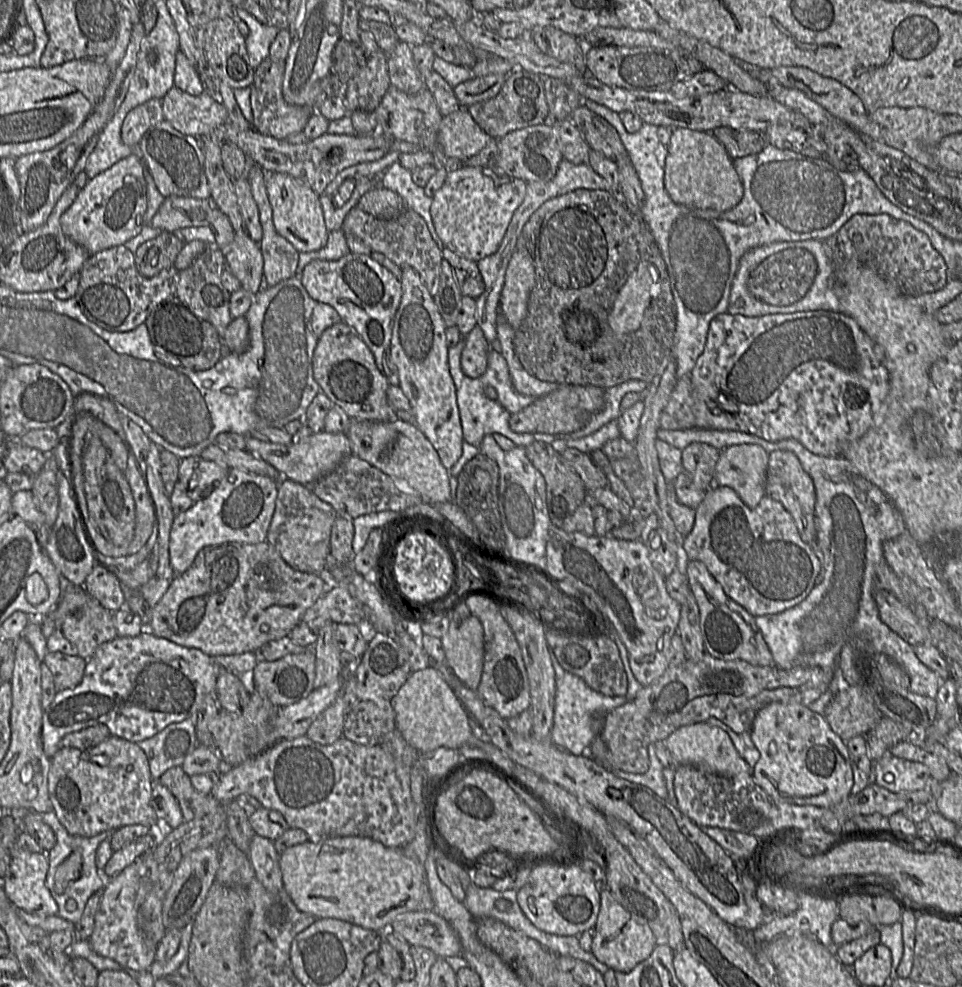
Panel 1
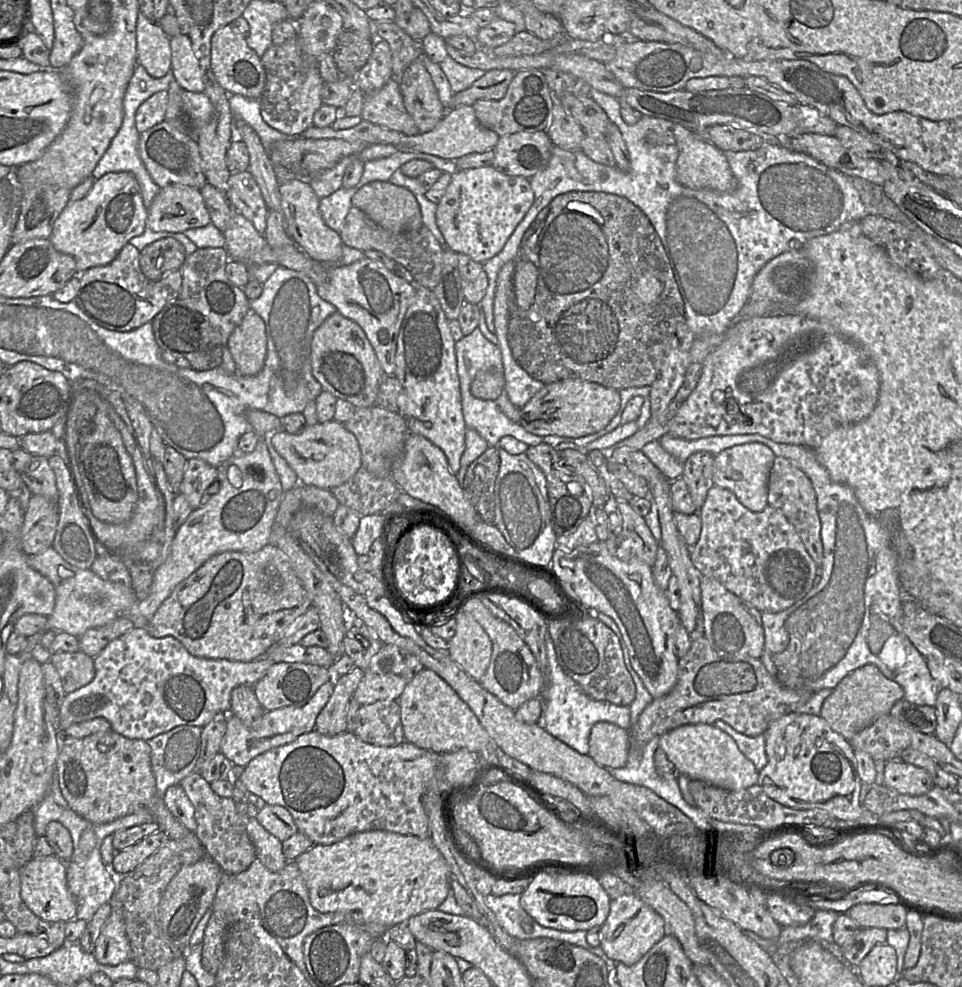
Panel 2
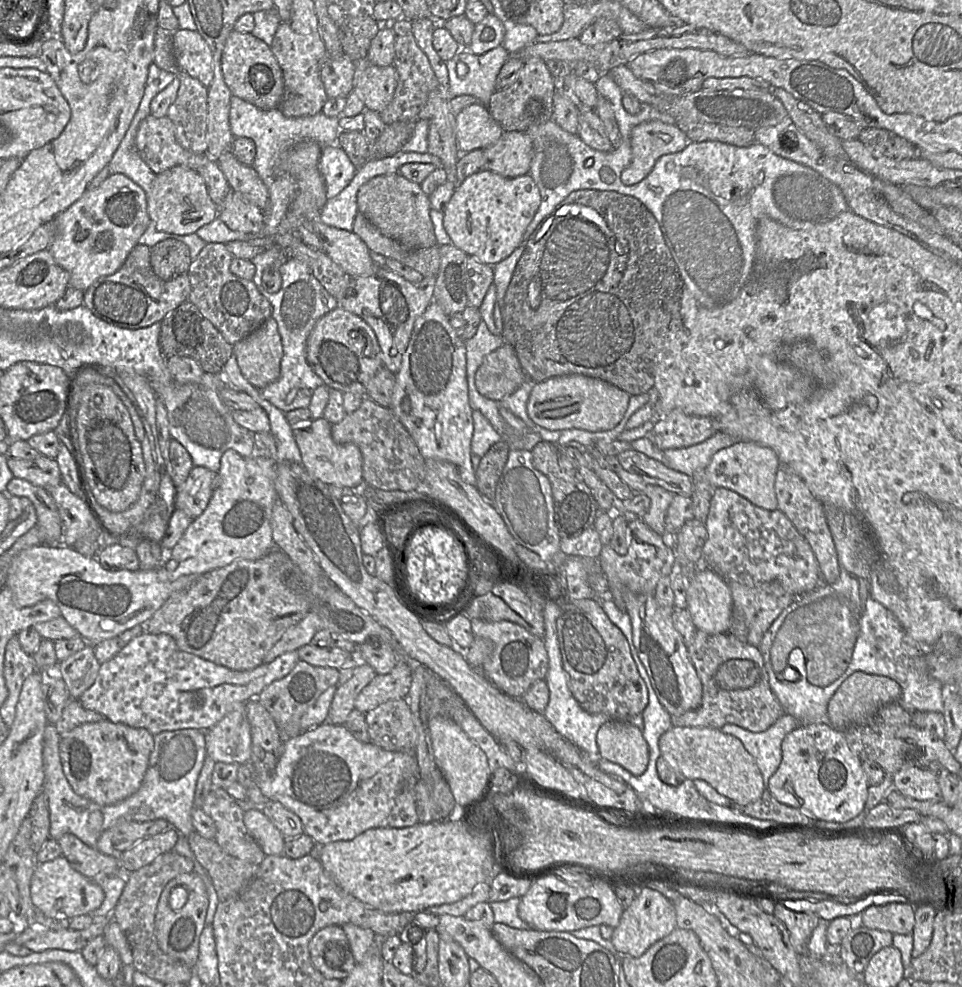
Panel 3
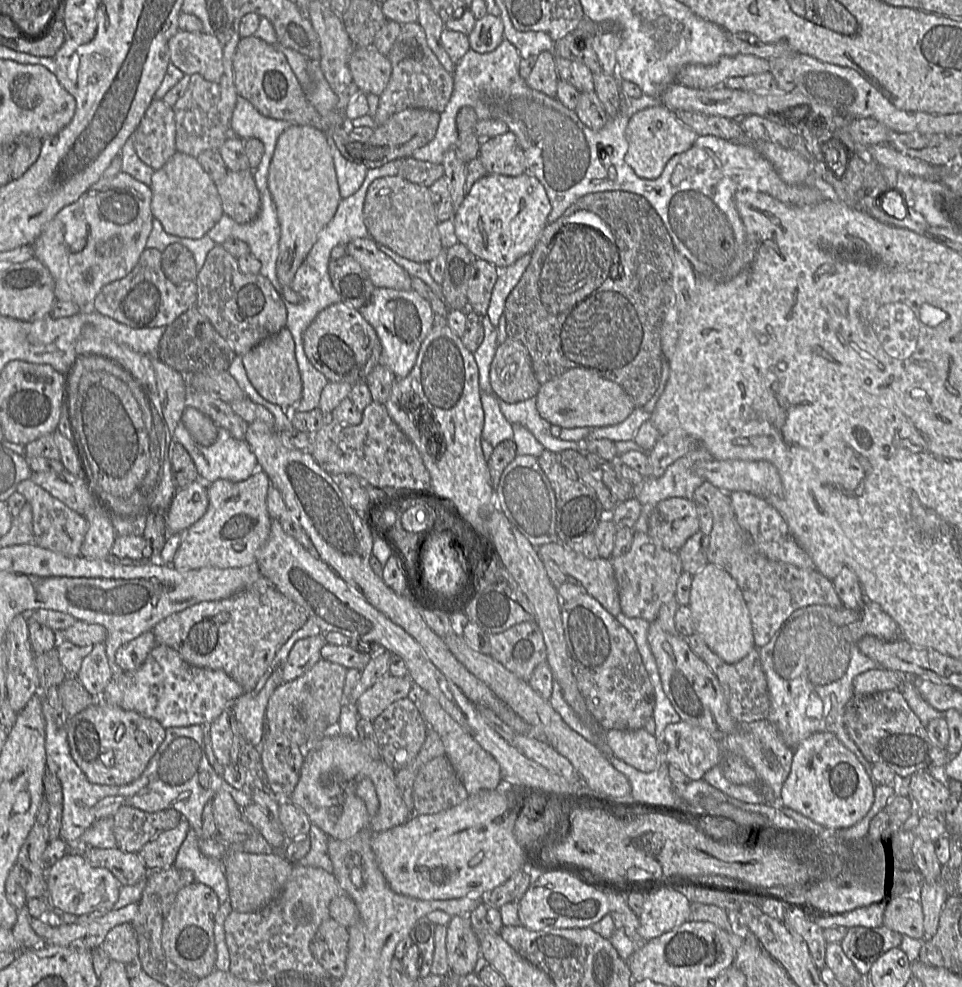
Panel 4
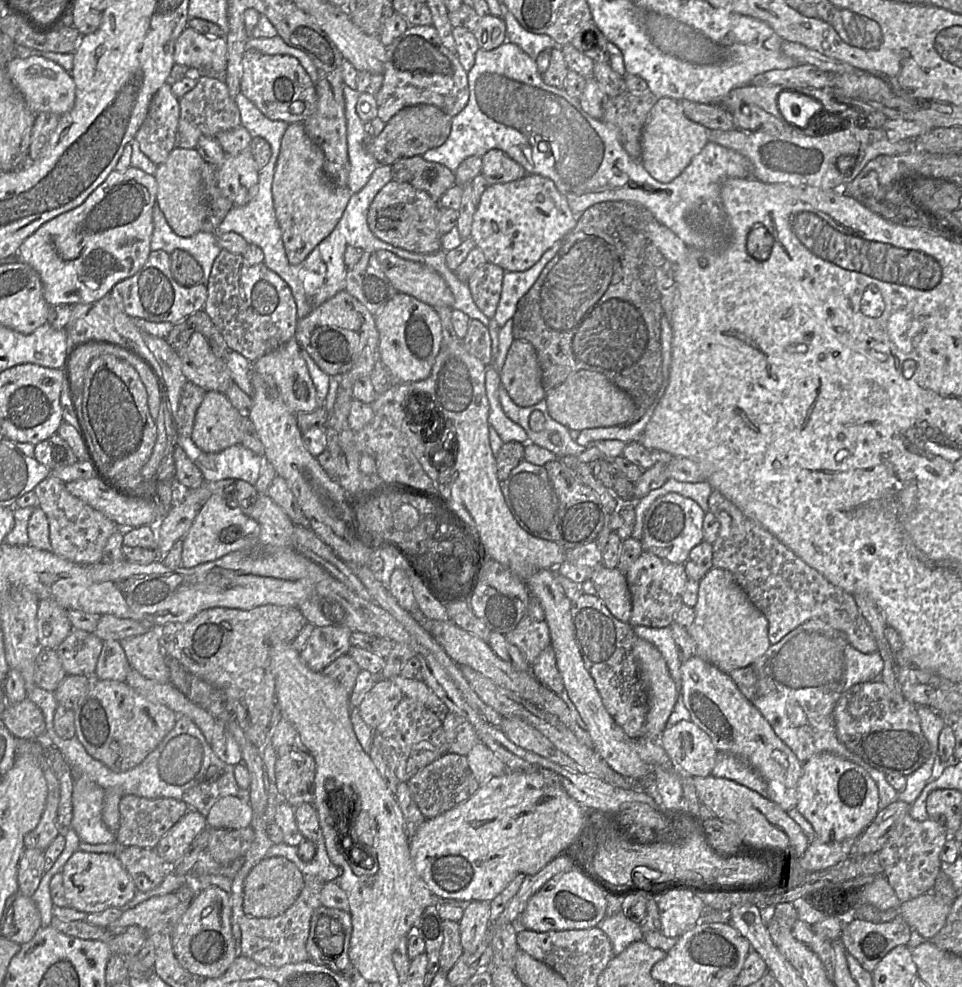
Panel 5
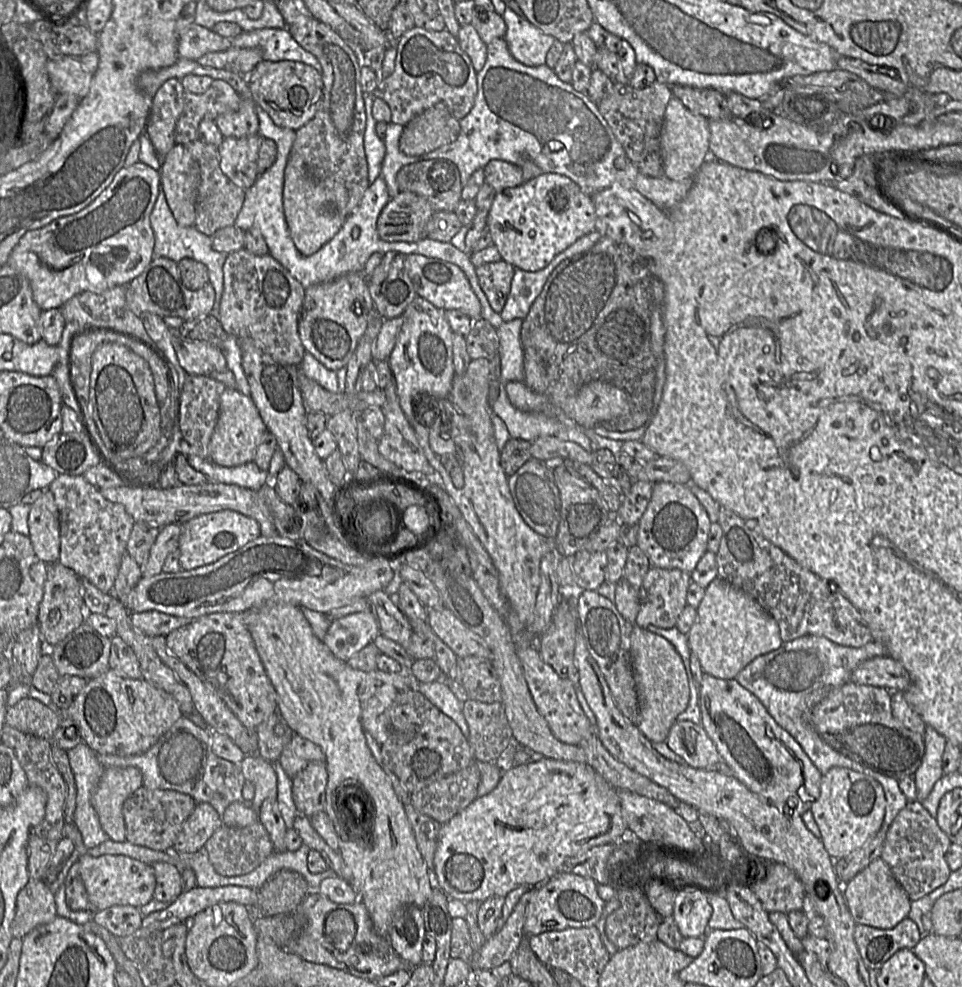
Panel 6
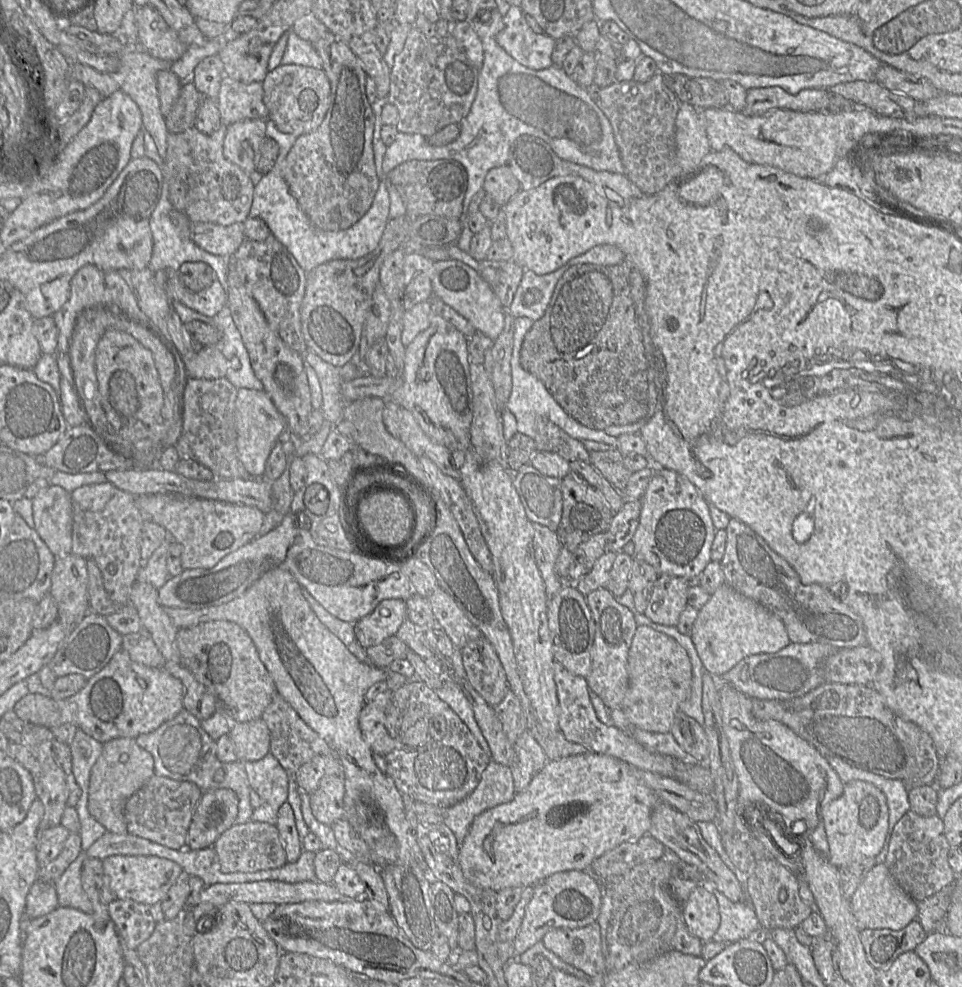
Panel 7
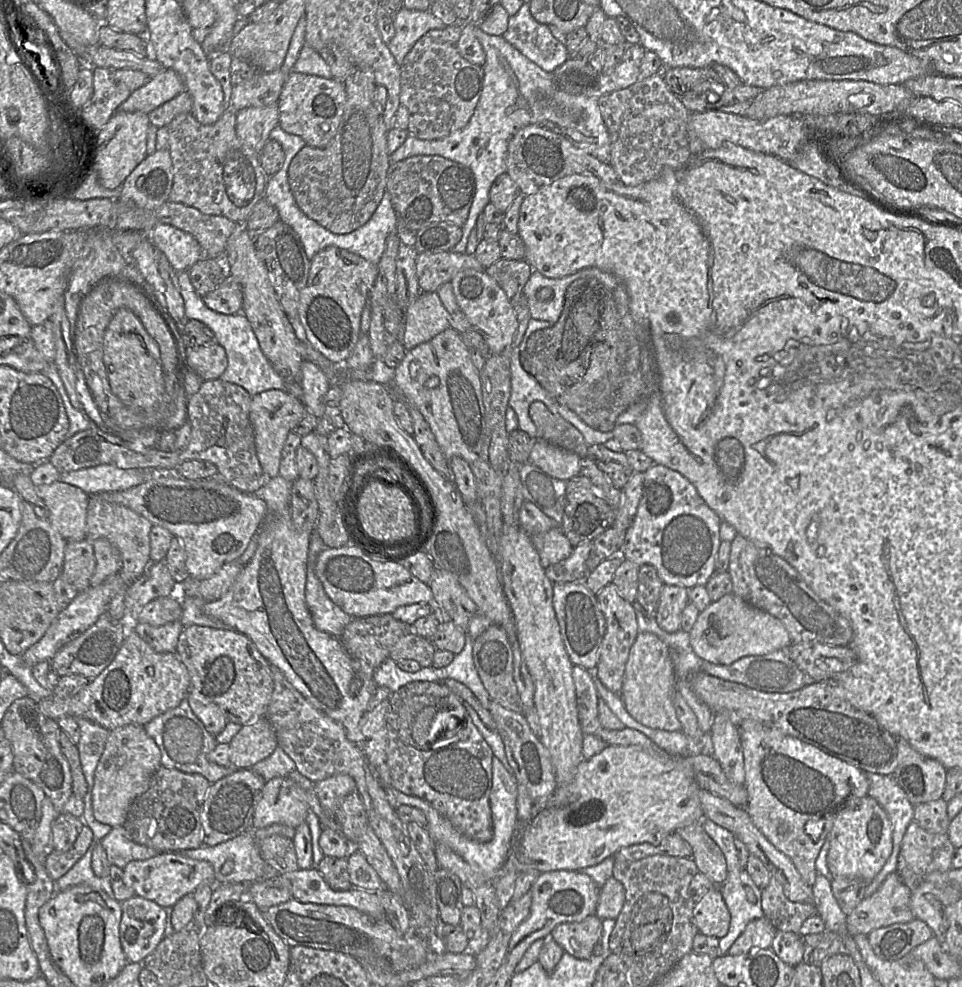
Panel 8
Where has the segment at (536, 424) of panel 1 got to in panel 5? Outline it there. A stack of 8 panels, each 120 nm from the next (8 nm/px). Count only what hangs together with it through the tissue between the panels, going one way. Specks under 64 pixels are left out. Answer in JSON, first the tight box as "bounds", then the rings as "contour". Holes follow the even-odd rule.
{"bounds":[545,370,634,431],"contour":[[[589,370],[569,375],[560,385],[547,391],[545,400],[551,418],[576,431],[623,425],[634,412],[634,402],[626,392],[605,375]]]}

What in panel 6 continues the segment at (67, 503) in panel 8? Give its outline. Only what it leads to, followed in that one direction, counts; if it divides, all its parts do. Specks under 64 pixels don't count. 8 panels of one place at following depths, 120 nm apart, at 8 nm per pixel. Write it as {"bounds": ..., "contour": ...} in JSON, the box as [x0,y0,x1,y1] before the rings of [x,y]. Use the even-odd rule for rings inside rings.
{"bounds":[29,489,60,564],"contour":[[[48,489],[31,505],[29,538],[35,554],[47,564],[58,562],[60,554],[59,513],[54,496]]]}

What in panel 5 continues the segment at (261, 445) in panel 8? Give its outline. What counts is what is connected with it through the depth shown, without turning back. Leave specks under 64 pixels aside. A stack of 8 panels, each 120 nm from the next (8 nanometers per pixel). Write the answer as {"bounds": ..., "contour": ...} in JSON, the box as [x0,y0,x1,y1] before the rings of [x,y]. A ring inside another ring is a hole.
{"bounds":[190,392,248,452],"contour":[[[206,392],[197,409],[190,438],[203,452],[221,452],[240,444],[248,419],[231,404],[225,393]]]}

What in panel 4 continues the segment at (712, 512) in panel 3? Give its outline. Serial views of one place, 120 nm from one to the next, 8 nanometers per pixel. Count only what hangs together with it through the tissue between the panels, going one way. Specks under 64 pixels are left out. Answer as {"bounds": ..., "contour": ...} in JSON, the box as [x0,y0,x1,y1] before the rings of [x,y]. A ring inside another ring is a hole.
{"bounds":[729,491,815,569],"contour":[[[743,491],[729,493],[729,496],[737,522],[751,534],[761,553],[773,561],[790,564],[801,569],[815,569],[810,556],[799,546],[791,534],[786,520],[765,499]]]}

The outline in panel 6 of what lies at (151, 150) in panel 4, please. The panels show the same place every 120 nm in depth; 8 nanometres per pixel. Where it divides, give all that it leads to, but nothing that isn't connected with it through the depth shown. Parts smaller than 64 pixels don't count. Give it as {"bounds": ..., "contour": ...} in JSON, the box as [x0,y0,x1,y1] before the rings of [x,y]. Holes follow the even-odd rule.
{"bounds":[144,79,184,156],"contour":[[[180,79],[166,80],[154,95],[144,134],[158,156],[166,156],[175,142],[176,122],[183,110],[184,88]]]}

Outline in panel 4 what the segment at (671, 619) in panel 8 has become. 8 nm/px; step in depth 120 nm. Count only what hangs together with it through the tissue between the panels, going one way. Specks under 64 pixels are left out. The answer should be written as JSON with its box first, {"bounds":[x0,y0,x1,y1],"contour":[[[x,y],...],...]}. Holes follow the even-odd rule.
{"bounds":[611,532,683,623],"contour":[[[634,532],[630,550],[623,556],[611,557],[618,585],[621,612],[630,618],[641,618],[651,623],[658,618],[665,600],[676,596],[677,581],[683,572],[677,552],[663,548],[648,534]]]}

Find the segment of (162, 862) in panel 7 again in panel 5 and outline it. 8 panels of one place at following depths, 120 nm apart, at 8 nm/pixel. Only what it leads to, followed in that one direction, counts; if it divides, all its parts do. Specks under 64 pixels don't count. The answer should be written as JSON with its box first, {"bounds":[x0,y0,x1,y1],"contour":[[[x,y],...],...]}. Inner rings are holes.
{"bounds":[61,849,138,914],"contour":[[[77,849],[63,866],[61,874],[69,907],[86,914],[107,908],[123,908],[138,892],[131,876],[113,854],[88,853]]]}

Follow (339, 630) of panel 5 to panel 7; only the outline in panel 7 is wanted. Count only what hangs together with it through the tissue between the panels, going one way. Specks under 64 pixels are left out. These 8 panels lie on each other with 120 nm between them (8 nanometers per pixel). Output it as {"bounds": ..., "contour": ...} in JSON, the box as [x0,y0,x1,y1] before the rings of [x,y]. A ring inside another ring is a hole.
{"bounds":[354,600,406,648],"contour":[[[383,600],[371,613],[354,623],[356,639],[363,648],[377,645],[395,635],[406,618],[404,600]]]}

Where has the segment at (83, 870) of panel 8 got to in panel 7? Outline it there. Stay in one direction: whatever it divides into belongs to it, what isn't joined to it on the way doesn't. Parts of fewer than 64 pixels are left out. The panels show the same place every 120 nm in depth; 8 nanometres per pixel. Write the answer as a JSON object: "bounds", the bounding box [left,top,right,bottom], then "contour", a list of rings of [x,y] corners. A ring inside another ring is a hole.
{"bounds":[53,851,91,914],"contour":[[[81,851],[79,856],[53,883],[53,886],[56,890],[58,906],[70,907],[90,914],[91,902],[81,885],[81,868],[86,858],[88,857],[85,852]]]}

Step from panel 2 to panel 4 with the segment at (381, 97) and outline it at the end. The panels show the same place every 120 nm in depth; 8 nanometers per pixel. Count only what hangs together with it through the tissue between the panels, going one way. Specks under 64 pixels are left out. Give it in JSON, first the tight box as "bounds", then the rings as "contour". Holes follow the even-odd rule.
{"bounds":[349,45,392,94],"contour":[[[374,45],[354,48],[349,59],[349,69],[360,92],[380,94],[385,89],[392,72],[387,56],[382,55]]]}

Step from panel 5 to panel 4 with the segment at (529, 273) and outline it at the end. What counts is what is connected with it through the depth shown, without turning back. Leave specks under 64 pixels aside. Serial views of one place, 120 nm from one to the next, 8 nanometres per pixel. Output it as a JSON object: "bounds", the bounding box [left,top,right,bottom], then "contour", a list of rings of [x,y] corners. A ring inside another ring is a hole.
{"bounds":[487,254,531,327],"contour":[[[526,254],[512,265],[500,269],[501,271],[493,288],[487,311],[487,316],[495,327],[498,326],[500,317],[504,312],[505,302],[508,295],[519,282],[529,265],[530,260],[531,255]]]}

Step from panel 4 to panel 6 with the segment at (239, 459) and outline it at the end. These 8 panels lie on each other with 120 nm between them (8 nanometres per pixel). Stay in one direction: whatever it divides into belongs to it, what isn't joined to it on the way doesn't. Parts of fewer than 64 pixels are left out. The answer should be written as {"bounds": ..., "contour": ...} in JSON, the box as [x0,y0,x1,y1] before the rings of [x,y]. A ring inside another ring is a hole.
{"bounds":[179,439,268,491],"contour":[[[184,439],[179,443],[179,453],[186,458],[192,468],[202,472],[208,481],[234,484],[256,491],[268,482],[267,472],[262,471],[254,461],[235,467],[218,465],[194,453]]]}

